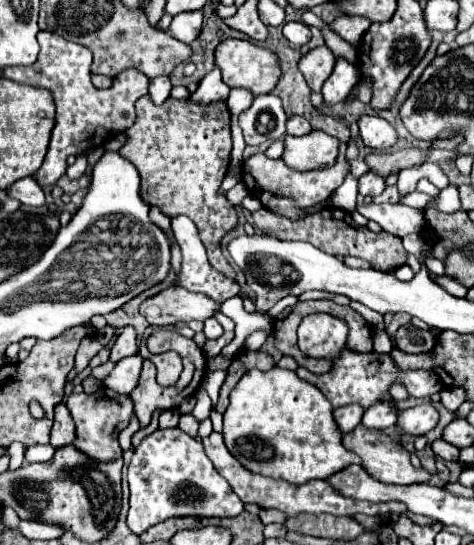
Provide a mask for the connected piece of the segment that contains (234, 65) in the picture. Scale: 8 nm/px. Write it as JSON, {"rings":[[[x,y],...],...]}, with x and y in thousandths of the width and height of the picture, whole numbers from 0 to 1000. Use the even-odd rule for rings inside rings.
{"rings":[[[477,72],[460,83],[456,119],[468,127],[468,141],[481,160],[515,160],[515,163],[532,167],[536,174],[570,171],[595,138],[591,112],[578,94],[544,86],[527,75],[511,75],[511,72]]]}

